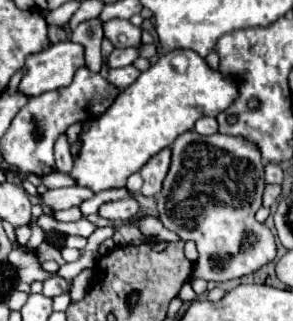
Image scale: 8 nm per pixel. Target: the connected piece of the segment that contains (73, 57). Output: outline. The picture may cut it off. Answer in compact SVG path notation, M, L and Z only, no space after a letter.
M71 39L55 43L45 51L27 57L27 75L19 83L19 89L27 95L39 95L51 89L67 87L79 67L85 65L85 47Z

